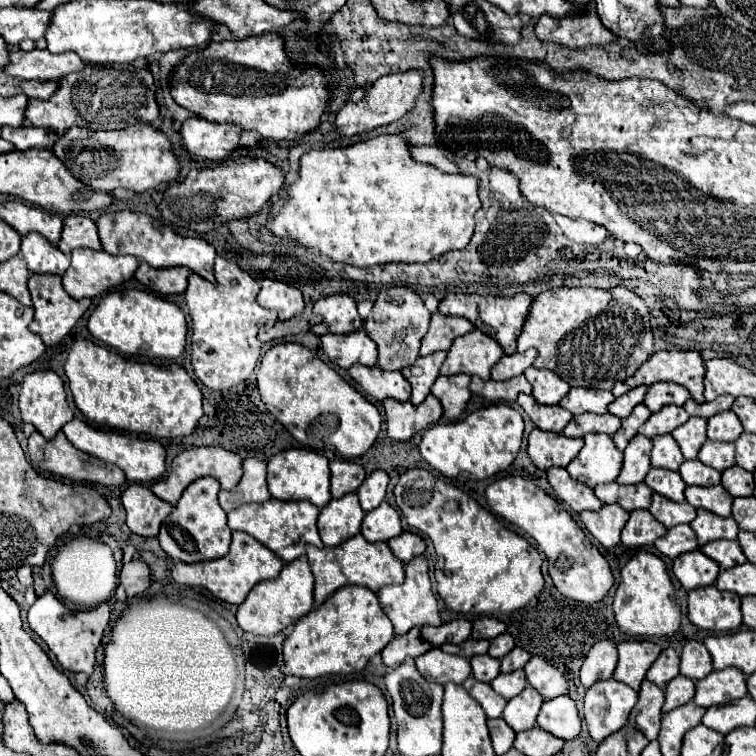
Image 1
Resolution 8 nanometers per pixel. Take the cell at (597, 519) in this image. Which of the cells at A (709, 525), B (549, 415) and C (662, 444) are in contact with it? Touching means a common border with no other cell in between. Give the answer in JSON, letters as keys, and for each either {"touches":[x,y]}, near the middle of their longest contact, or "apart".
{"A":"apart","B":"apart","C":"apart"}

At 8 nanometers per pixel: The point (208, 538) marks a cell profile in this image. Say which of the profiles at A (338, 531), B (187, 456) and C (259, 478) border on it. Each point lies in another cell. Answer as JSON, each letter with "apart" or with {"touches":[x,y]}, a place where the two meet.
{"A":"apart","B":{"touches":[197,479]},"C":{"touches":[219,502]}}

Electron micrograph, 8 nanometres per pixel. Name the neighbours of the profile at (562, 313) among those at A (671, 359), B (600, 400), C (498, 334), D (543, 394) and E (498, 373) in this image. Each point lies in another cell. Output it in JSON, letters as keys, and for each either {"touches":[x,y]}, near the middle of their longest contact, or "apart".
{"A":{"touches":[633,372]},"B":{"touches":[591,387]},"C":{"touches":[524,323]},"D":{"touches":[555,373]},"E":{"touches":[528,349]}}

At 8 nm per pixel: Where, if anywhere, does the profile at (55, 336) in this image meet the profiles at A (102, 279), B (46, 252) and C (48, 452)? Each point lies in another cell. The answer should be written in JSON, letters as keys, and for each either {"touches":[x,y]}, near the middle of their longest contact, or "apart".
{"A":{"touches":[68,293]},"B":{"touches":[45,273]},"C":"apart"}

